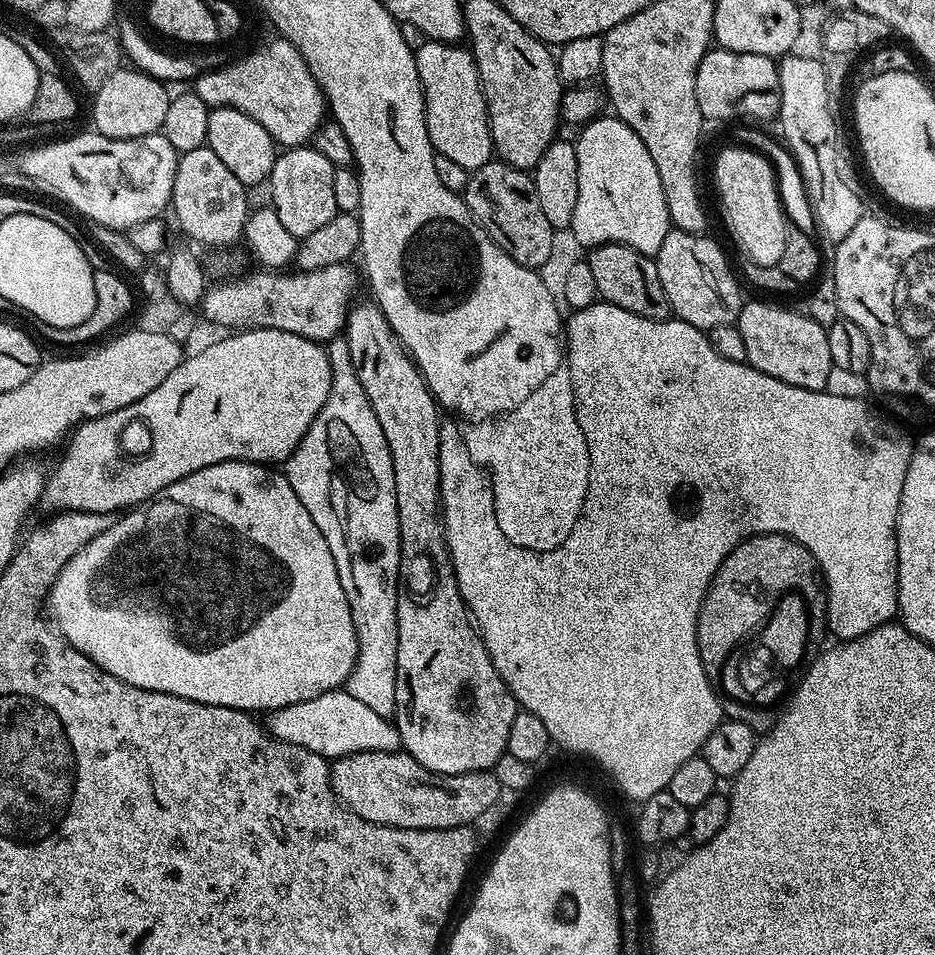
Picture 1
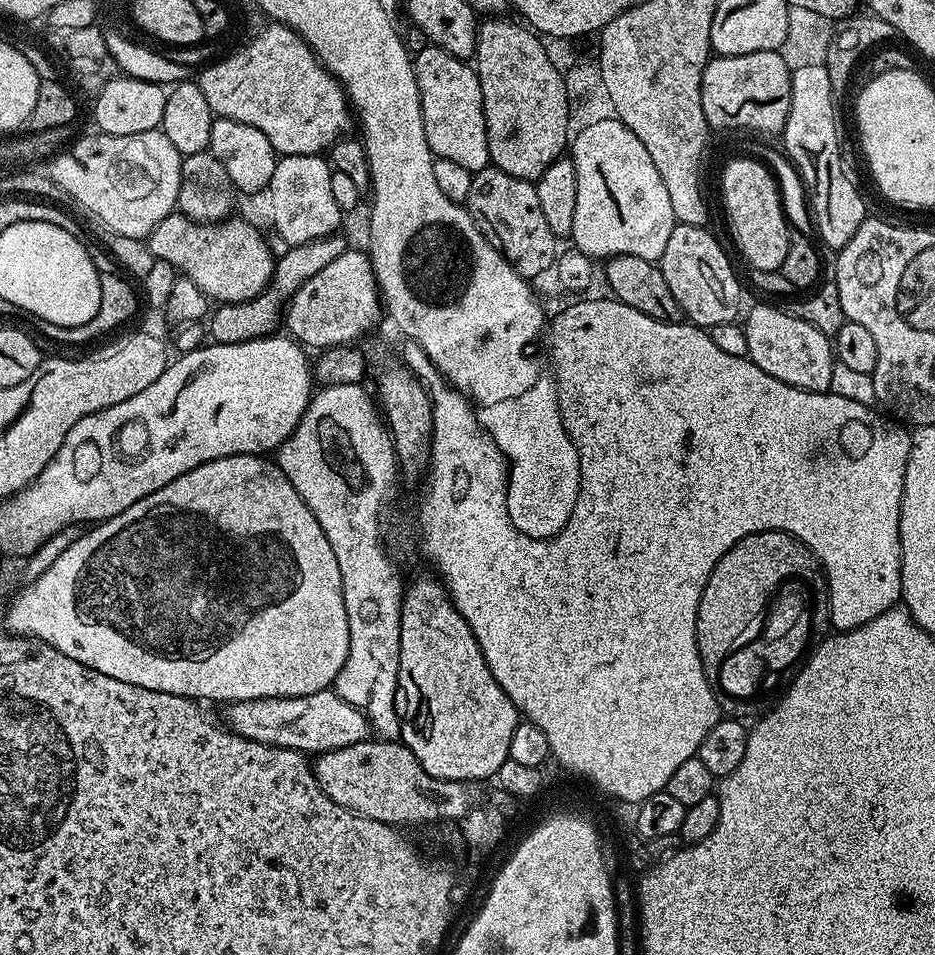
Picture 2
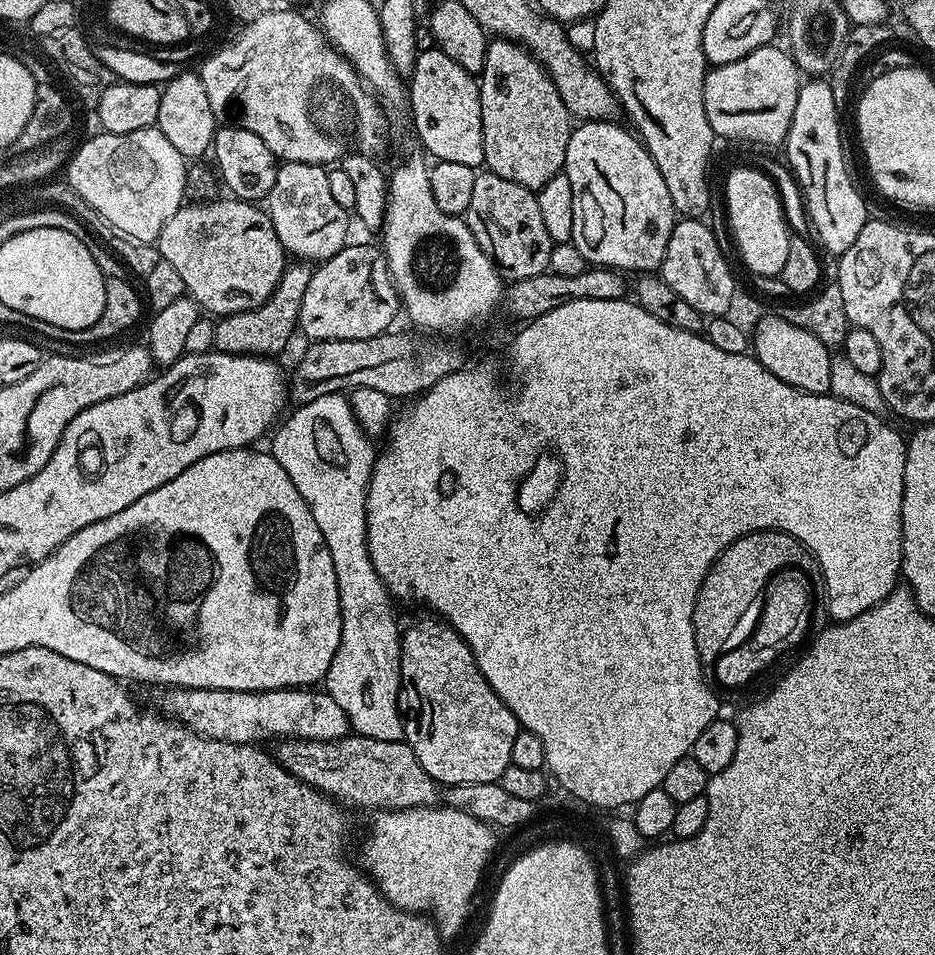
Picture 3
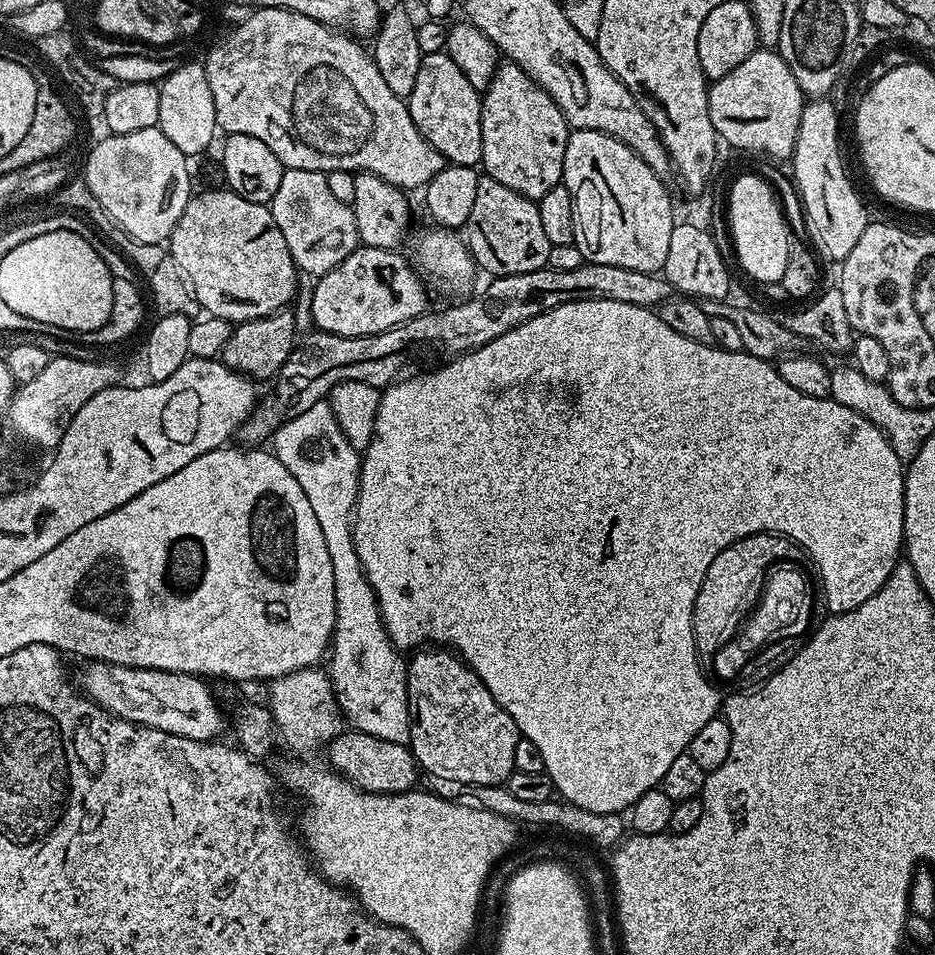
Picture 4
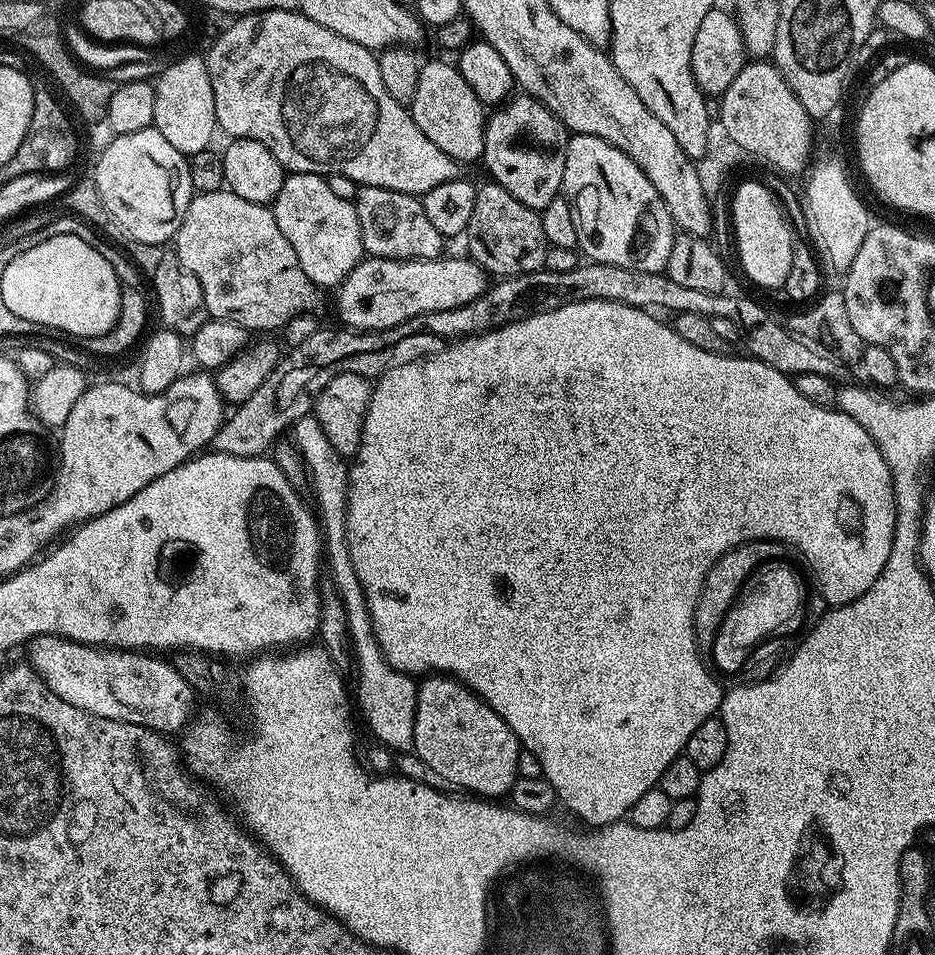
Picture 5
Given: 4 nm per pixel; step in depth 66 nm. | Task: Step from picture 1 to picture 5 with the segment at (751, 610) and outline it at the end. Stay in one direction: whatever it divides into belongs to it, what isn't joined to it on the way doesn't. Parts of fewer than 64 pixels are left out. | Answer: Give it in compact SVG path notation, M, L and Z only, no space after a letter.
M755 540L734 546L729 552L722 554L722 558L714 562L714 566L710 566L702 590L698 594L698 606L694 610L696 643L701 649L711 649L726 614L732 609L741 588L753 572L763 568L769 560L784 560L786 556L784 552L786 552L785 545L778 540Z

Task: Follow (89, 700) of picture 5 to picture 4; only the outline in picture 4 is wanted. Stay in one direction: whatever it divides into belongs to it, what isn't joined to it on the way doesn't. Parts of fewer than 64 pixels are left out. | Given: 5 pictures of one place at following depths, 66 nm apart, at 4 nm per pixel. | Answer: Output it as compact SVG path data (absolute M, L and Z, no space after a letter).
M94 660L83 665L84 673L78 679L79 687L89 700L94 701L100 708L122 720L132 724L143 724L146 728L162 730L166 734L174 734L191 740L215 741L220 731L226 728L226 716L220 713L222 707L215 691L210 687L207 679L190 676L185 672L167 672L166 670L150 670L149 668L131 668L107 664L101 660Z

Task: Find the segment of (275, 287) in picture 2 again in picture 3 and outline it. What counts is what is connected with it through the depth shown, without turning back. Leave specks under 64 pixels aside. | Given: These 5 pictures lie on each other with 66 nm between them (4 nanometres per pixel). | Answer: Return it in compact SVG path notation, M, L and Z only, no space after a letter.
M289 263L273 293L260 306L242 313L219 317L215 321L213 349L239 356L279 357L279 352L291 342L292 335L297 335L302 310L302 294L306 294L306 286L310 286L313 271L311 263Z

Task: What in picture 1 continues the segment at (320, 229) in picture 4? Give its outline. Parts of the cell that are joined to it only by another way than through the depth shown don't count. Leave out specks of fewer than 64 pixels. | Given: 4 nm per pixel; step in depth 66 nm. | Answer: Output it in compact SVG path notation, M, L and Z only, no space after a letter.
M301 146L281 151L277 155L270 185L272 184L272 201L270 207L276 212L279 221L294 237L303 238L314 234L330 222L337 214L334 202L334 174L337 168L319 152L315 146Z

